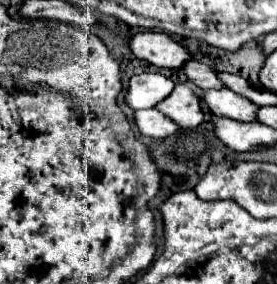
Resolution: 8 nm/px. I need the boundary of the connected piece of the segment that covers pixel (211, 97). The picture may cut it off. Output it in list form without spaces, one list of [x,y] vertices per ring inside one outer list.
[[[207,89],[203,101],[215,115],[231,117],[235,121],[255,121],[257,107],[245,97],[229,91],[229,89]]]

